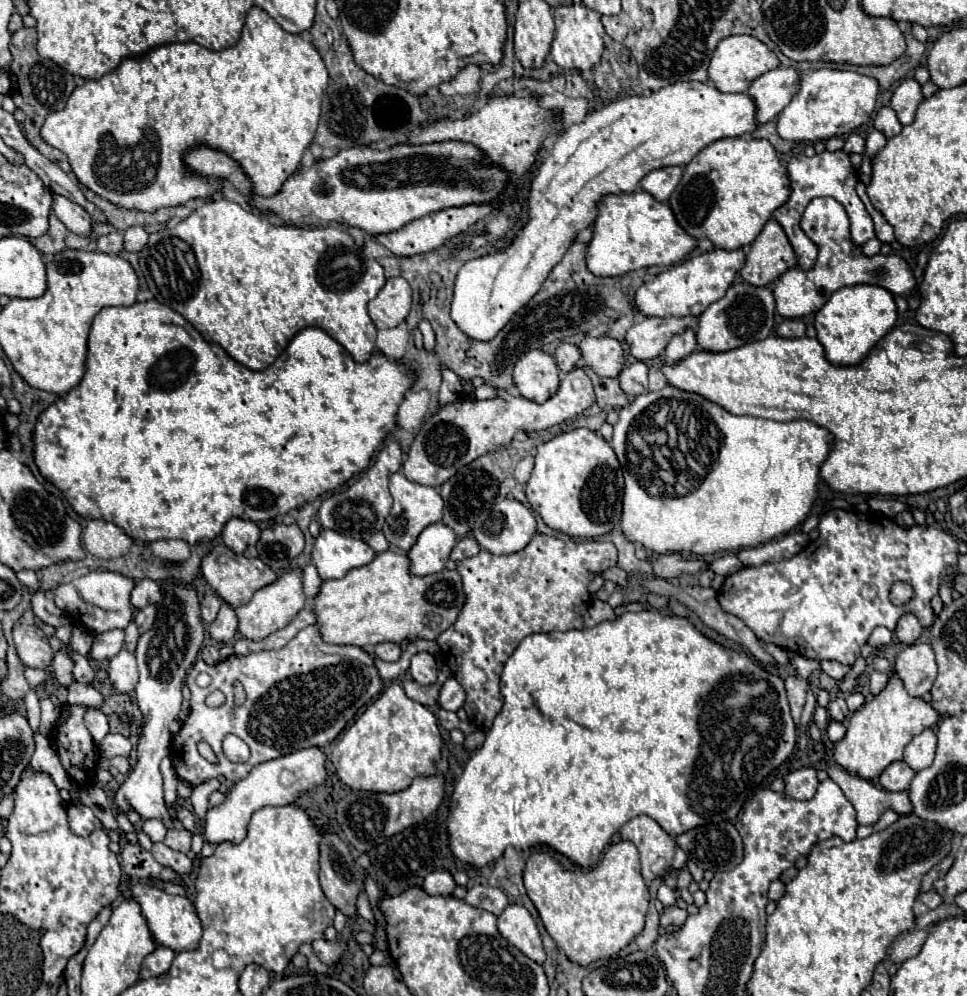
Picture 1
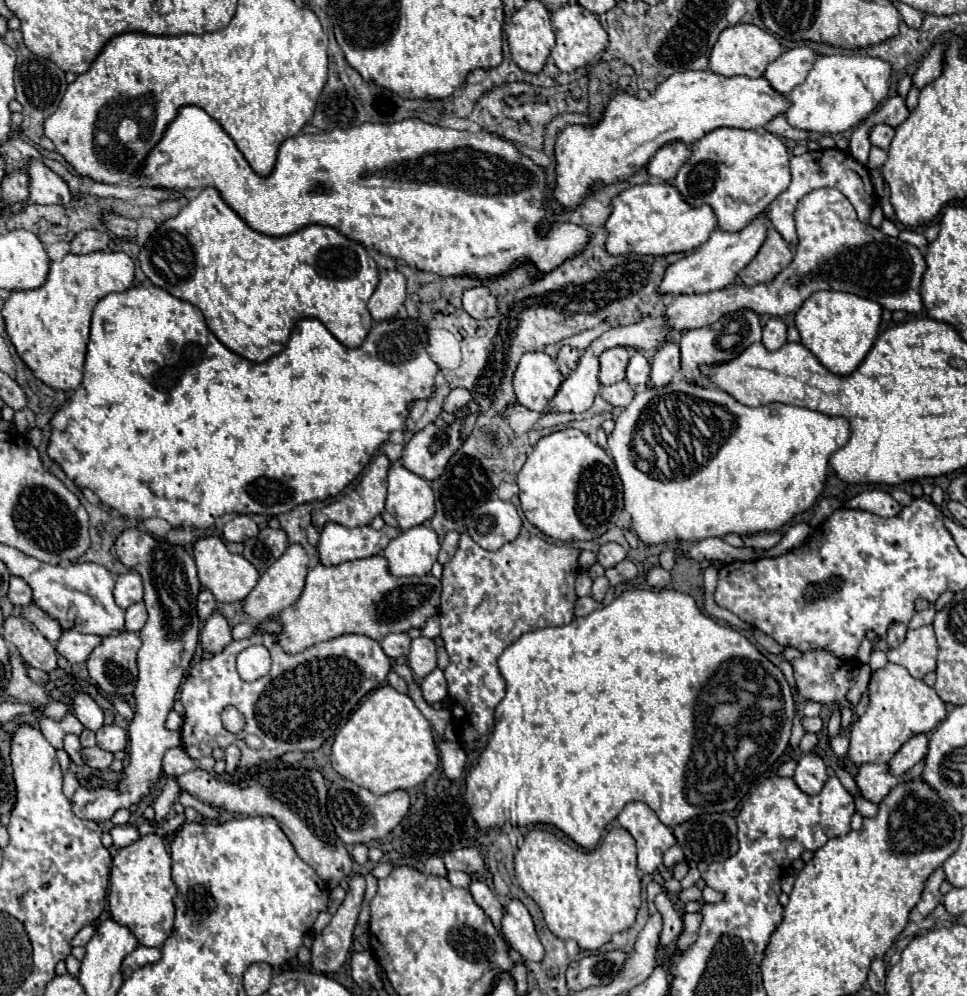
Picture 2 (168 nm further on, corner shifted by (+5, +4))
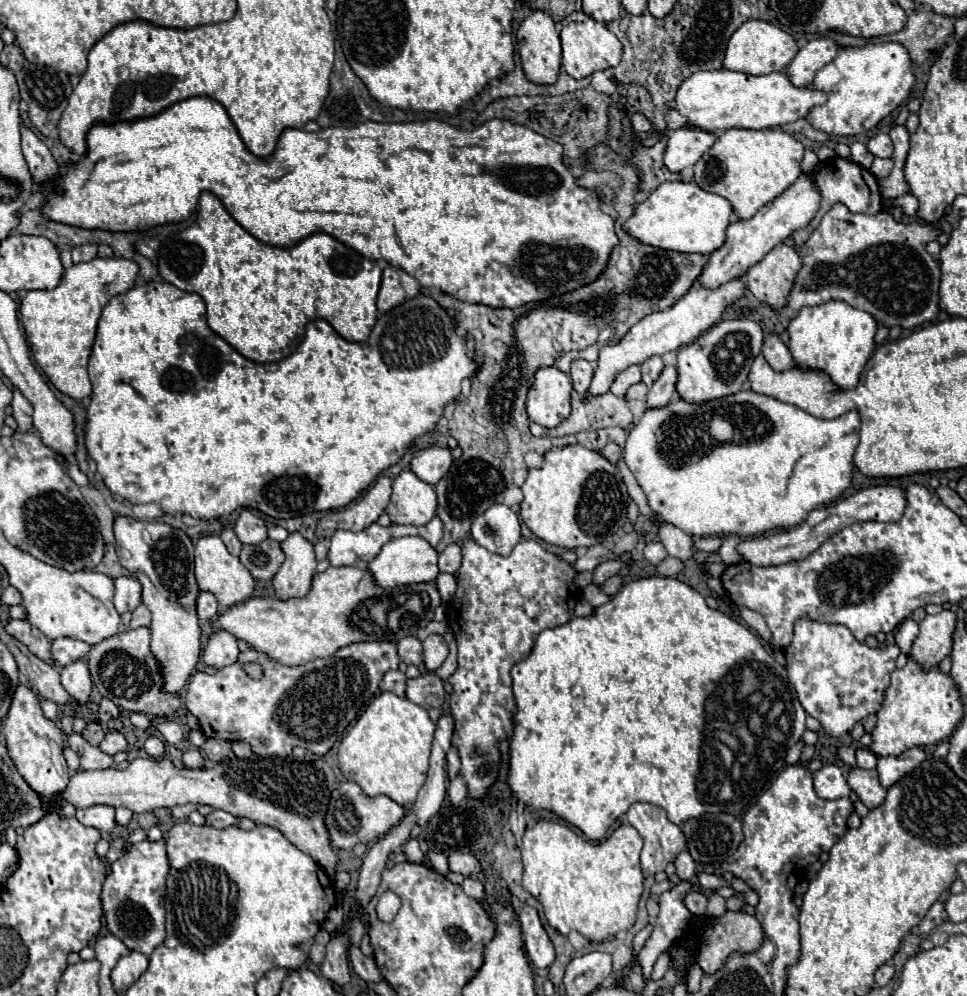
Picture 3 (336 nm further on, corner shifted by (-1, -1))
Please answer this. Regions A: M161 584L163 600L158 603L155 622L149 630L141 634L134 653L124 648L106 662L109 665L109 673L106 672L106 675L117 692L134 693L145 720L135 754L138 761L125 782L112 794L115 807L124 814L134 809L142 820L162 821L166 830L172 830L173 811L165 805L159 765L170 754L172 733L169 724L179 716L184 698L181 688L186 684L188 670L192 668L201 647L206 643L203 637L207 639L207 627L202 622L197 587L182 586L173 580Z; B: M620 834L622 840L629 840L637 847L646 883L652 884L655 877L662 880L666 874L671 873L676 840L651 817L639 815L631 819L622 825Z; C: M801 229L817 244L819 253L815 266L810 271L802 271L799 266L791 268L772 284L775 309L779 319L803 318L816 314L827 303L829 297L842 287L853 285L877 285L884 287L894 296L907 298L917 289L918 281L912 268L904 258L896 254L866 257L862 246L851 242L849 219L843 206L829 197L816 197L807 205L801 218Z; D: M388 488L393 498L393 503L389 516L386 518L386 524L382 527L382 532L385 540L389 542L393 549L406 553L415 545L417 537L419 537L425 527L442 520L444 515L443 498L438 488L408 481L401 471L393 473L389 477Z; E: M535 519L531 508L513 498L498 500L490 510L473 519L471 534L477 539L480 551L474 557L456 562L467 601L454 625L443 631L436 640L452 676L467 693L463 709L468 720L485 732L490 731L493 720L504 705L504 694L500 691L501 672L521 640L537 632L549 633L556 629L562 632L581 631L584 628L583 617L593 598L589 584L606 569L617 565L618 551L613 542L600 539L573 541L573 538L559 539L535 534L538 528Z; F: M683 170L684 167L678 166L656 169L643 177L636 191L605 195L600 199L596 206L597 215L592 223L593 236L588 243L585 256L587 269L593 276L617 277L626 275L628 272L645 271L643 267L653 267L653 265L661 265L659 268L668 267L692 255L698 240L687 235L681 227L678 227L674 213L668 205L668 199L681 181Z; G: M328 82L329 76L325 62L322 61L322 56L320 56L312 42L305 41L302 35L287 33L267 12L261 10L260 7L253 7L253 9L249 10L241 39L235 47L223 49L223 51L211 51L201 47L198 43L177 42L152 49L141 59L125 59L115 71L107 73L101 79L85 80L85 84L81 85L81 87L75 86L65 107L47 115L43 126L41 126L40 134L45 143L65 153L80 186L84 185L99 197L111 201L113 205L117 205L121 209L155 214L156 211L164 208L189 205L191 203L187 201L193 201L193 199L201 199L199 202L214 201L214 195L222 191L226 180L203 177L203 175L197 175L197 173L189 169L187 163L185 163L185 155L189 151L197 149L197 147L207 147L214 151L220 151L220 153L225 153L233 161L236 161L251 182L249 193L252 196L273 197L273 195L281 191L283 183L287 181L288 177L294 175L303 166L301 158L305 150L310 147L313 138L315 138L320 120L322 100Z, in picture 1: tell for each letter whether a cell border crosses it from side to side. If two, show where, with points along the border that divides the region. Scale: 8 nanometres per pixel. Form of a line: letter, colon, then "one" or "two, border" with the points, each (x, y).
A: two, border (134, 653), (138, 678), (133, 692)
B: one
C: one
D: one
E: two, border (534, 533), (530, 541), (515, 552), (494, 554), (485, 548), (480, 548)
F: two, border (639, 189), (646, 190), (660, 202), (667, 202)
G: one

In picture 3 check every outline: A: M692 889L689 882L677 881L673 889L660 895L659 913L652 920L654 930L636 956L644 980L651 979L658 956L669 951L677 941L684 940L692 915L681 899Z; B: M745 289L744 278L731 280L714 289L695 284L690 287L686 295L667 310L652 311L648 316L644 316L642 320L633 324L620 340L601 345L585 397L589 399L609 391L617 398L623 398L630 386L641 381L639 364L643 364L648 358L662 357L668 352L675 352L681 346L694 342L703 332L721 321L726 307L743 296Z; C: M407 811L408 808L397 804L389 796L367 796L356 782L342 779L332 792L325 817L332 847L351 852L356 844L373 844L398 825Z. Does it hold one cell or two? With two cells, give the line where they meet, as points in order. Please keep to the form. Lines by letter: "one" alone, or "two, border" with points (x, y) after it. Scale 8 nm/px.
A: one
B: two, border (638, 365), (632, 364), (623, 369), (613, 379), (609, 385), (609, 390)
C: one

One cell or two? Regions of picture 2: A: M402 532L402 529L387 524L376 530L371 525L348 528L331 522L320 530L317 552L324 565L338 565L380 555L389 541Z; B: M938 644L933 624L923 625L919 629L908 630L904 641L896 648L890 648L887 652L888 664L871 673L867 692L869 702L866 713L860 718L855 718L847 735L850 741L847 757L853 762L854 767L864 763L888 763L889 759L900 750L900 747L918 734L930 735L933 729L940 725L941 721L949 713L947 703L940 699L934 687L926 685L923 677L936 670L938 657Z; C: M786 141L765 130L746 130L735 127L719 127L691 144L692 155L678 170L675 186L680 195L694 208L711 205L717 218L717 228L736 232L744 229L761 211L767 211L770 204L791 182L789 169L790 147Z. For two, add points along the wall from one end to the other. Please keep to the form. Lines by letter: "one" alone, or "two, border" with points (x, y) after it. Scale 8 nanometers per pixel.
A: one
B: two, border (888, 662), (900, 664), (913, 676), (922, 679)
C: one

